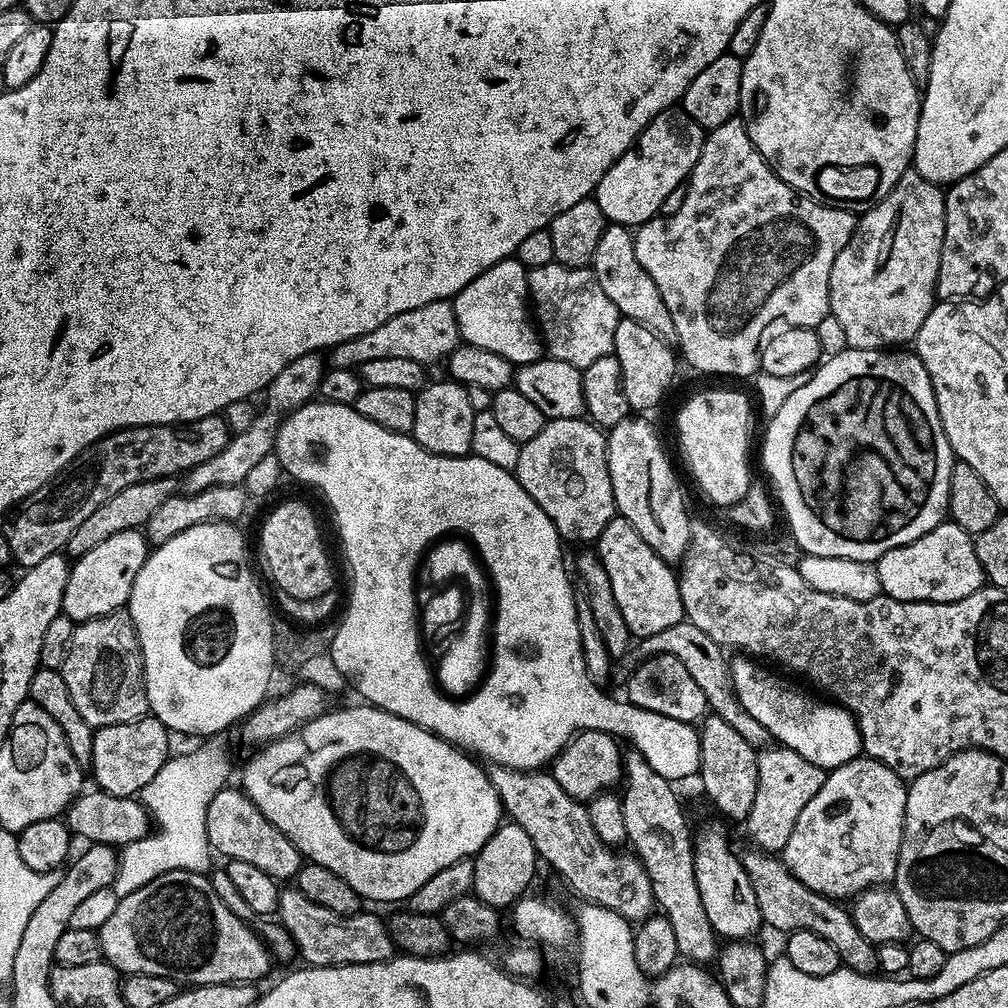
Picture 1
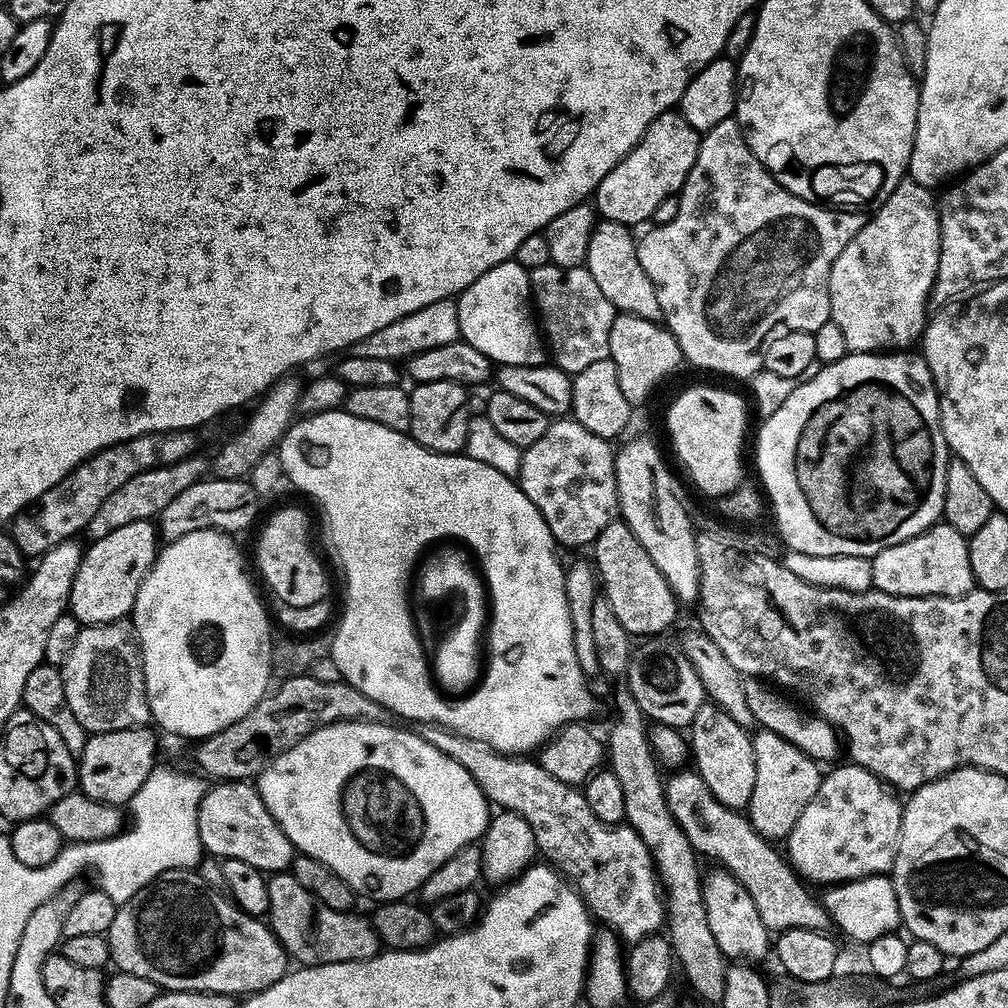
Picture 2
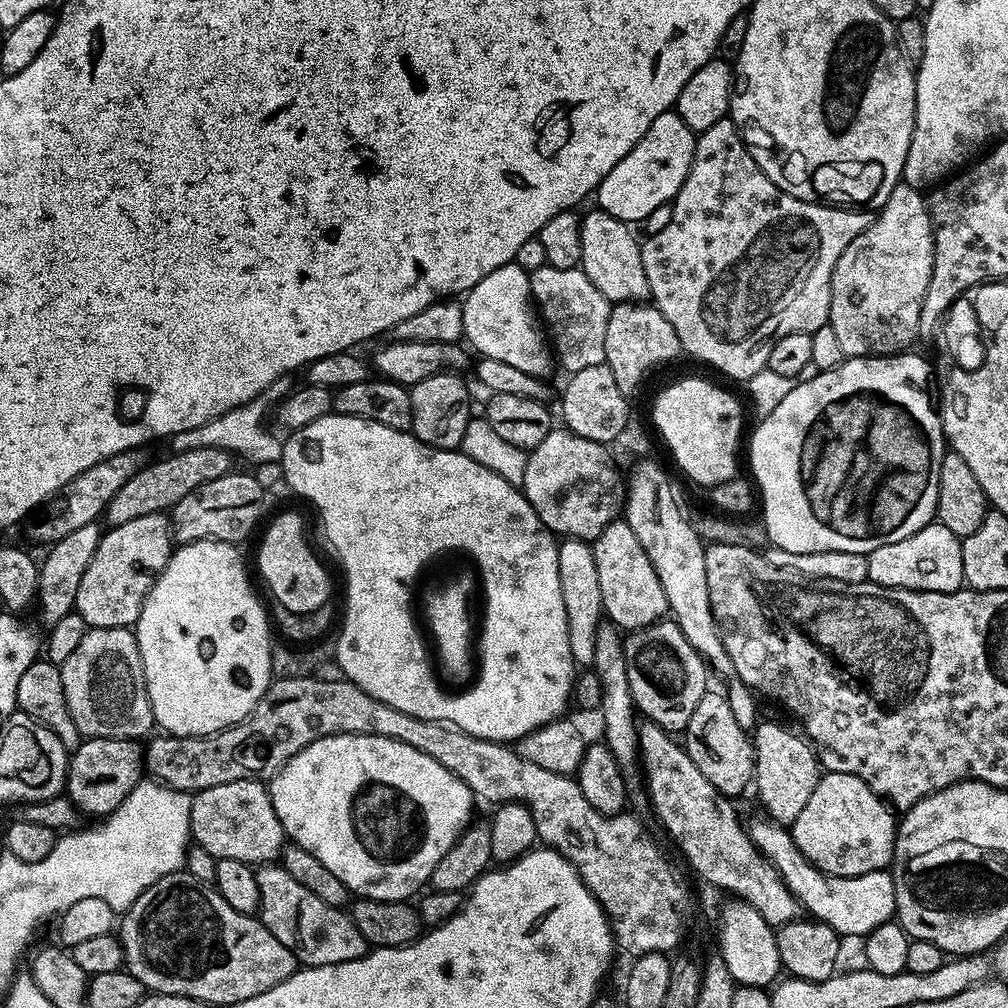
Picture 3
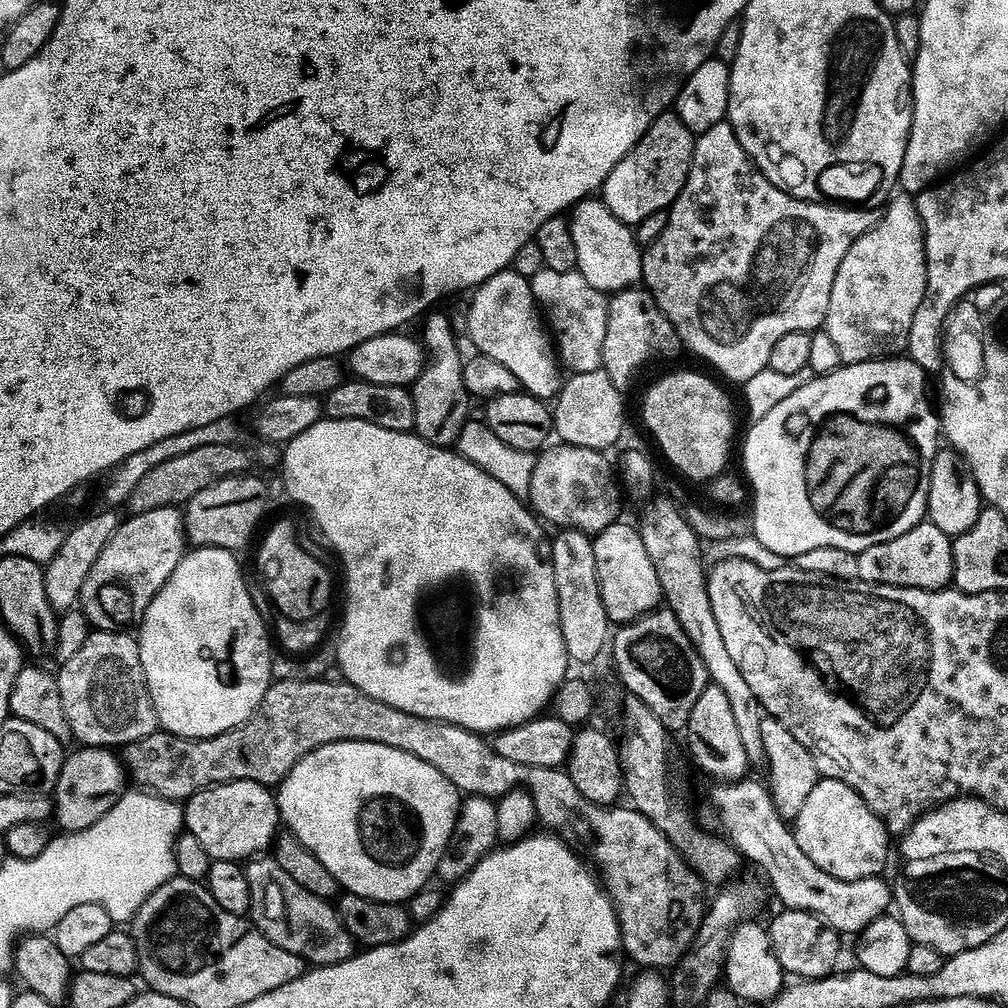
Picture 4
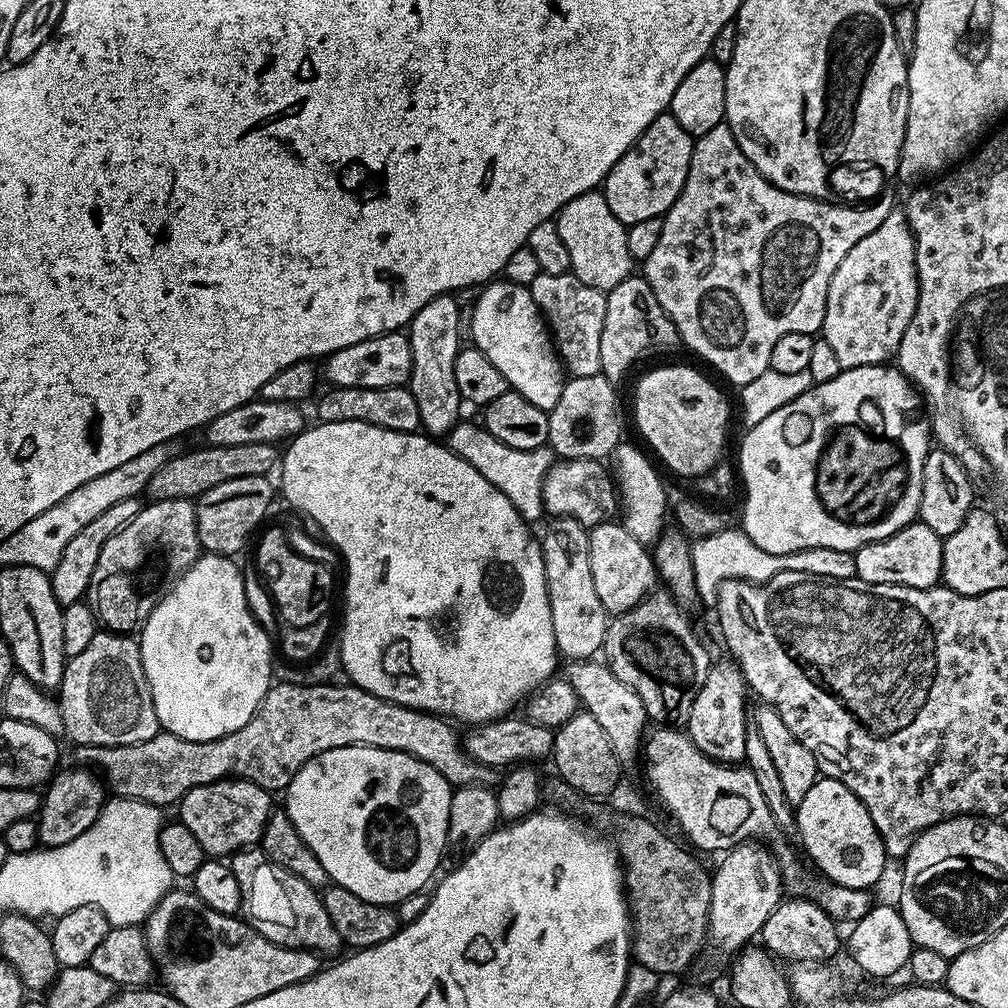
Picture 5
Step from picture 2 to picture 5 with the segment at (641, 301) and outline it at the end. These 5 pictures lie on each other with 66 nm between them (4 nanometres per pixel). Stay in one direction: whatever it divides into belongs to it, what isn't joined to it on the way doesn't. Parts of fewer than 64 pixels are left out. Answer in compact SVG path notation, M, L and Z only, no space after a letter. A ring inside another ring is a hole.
M603 191L578 194L578 198L566 202L566 206L560 208L554 223L558 238L562 238L566 251L570 253L571 275L576 275L583 287L607 290L633 275L634 261L630 246L626 246L628 229L610 210Z

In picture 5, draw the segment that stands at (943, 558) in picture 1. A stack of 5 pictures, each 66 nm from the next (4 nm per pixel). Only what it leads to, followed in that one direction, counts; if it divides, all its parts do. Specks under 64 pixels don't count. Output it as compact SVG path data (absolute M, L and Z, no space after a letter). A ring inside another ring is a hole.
M919 522L906 525L890 538L863 544L854 553L855 579L871 584L904 584L907 588L934 588L941 583L944 542L930 526Z

